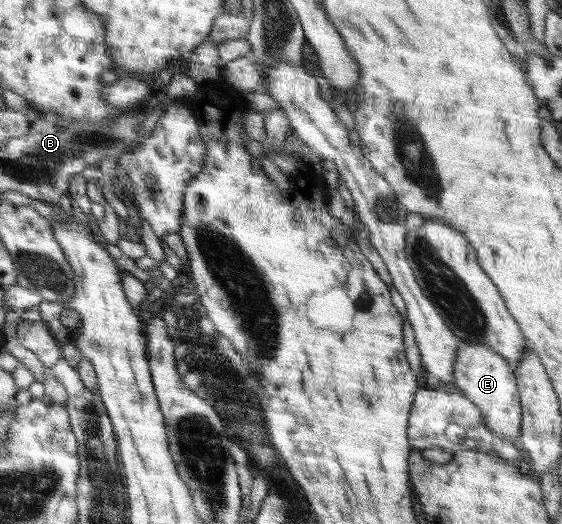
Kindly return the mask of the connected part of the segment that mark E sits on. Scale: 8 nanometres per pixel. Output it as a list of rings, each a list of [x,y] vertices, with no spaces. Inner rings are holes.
[[[458,342],[458,354],[452,366],[455,387],[474,405],[478,406],[484,424],[490,432],[500,440],[510,440],[517,445],[522,424],[522,408],[519,398],[519,388],[513,376],[513,368],[508,362],[492,352],[492,348],[480,342]]]

